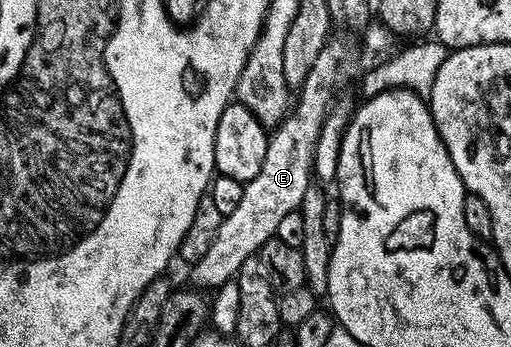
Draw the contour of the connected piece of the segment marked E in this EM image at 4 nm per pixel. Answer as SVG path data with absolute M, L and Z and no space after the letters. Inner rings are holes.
M371 23L362 33L364 40L361 44L350 38L332 36L320 50L320 55L316 56L307 79L298 88L297 102L295 99L291 112L267 139L264 162L259 172L252 181L244 184L244 195L239 207L223 217L208 252L191 265L190 278L195 287L215 290L233 281L249 263L248 258L251 259L264 243L275 237L282 217L301 207L304 193L312 184L315 144L323 120L335 99L334 90L386 62L395 49L395 35L382 23Z

